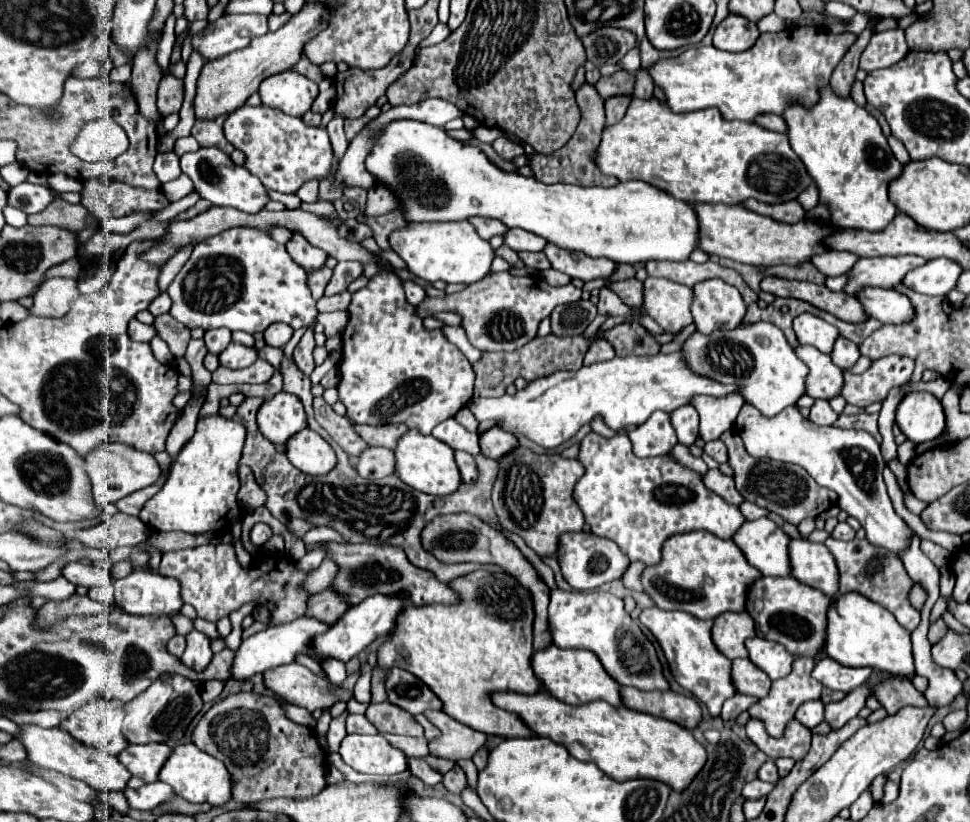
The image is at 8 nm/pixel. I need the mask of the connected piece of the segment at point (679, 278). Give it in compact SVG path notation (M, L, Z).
M651 260L651 262L645 262L645 270L649 276L667 278L667 280L685 284L689 288L693 288L697 282L707 280L707 278L721 278L741 292L745 304L757 302L757 294L743 282L743 278L735 270L723 268L721 264L715 264L715 262L695 264L691 260L685 260L685 262L655 262L655 260Z

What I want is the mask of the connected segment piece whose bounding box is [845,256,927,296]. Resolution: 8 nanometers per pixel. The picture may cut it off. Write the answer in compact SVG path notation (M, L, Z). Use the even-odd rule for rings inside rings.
M885 256L885 258L859 258L851 270L845 272L847 286L845 292L855 296L865 286L893 288L903 280L903 276L921 264L925 258L919 256Z

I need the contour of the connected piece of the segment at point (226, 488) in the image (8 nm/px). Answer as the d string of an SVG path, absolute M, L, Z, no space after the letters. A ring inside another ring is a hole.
M219 414L201 418L197 422L195 436L183 446L179 456L175 458L169 476L163 488L145 502L139 518L149 528L157 532L221 532L227 526L235 524L241 516L241 508L237 504L239 476L237 466L241 458L241 448L245 440L245 428L239 422L223 418Z

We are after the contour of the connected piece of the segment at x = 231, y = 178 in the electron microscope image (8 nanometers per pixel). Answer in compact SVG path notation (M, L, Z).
M207 146L207 148L199 148L197 152L183 154L181 170L183 170L183 174L187 174L191 178L195 192L215 206L231 206L241 212L257 214L269 202L259 178L255 178L255 174L251 174L245 166L237 166L231 160L231 156L225 154L221 148Z

